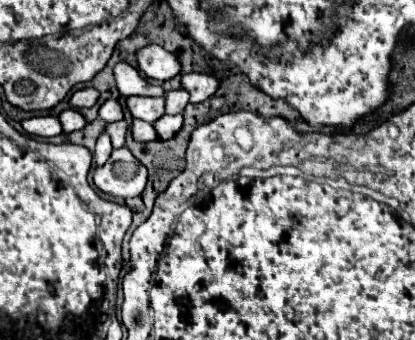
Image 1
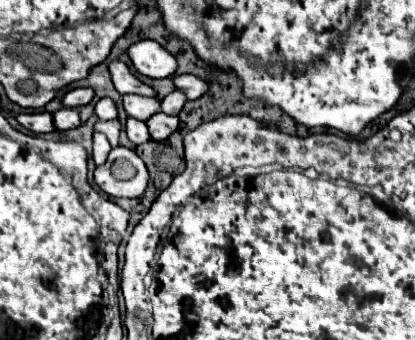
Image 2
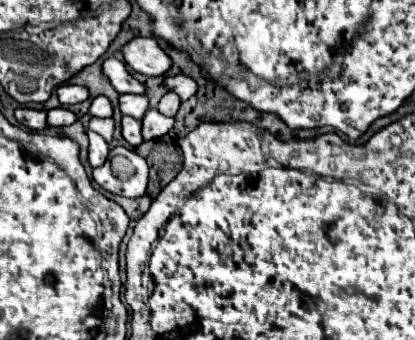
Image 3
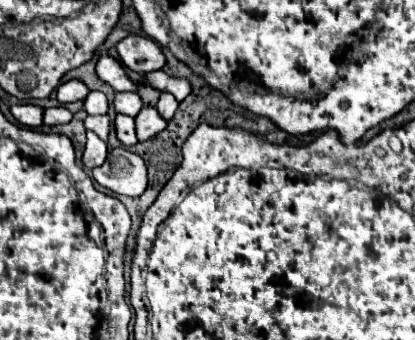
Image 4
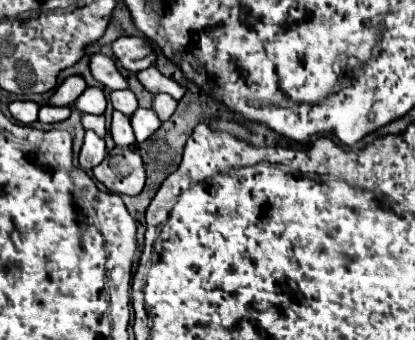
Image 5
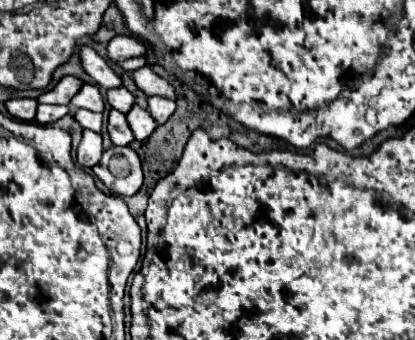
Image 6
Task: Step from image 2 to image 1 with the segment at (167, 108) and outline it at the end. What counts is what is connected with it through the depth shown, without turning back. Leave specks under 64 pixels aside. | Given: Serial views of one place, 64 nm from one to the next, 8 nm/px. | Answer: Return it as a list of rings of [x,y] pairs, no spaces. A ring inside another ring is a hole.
[[[184,88],[170,90],[166,94],[166,114],[180,114],[180,112],[184,112],[184,108],[188,104],[188,98],[190,98],[190,94]]]

